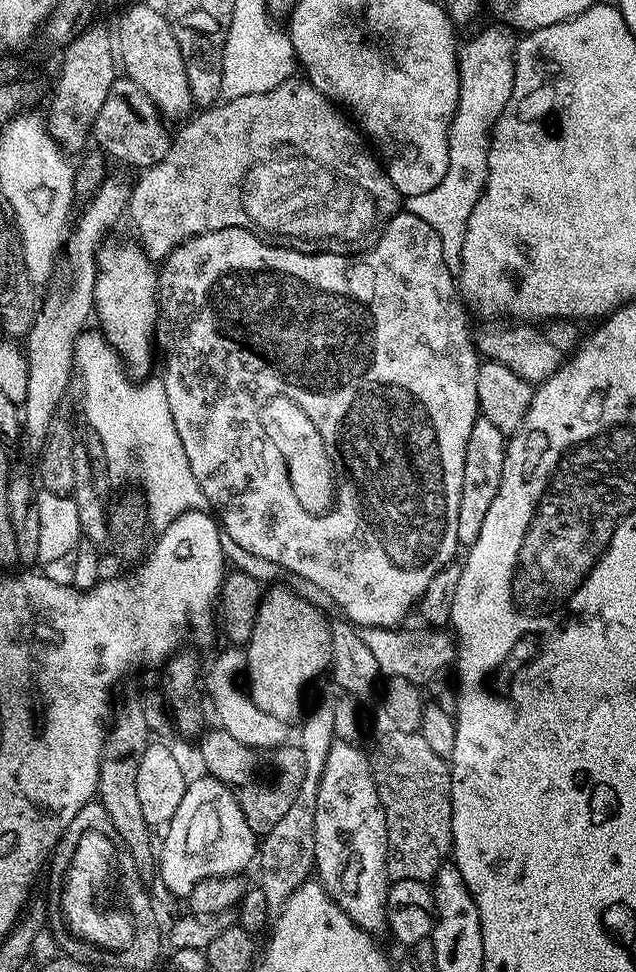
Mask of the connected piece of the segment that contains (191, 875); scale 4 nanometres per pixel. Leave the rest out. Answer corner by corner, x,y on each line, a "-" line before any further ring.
209,779
207,783
189,783
178,810
174,810
174,818
168,821
163,829
164,841
160,844
160,850
158,846
158,866
160,862
158,880
165,883
176,898
187,898
190,890
194,890
194,886
198,886
198,882
206,878
241,875
245,871
244,867
251,860
253,863
258,856
258,837
250,830
250,822
246,822
242,814
242,806
238,806
232,789
214,779

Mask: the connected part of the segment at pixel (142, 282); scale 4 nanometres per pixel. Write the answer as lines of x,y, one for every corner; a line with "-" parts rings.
139,243
111,244
98,256
94,316
100,319
99,331
111,342
125,365
141,364
148,368
152,364
158,319
158,272

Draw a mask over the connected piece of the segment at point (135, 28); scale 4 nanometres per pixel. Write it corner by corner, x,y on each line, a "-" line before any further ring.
132,4
121,14
120,21
114,27
118,60
123,75
153,100
165,121
183,121
194,112
190,81
186,78
182,50
178,50
178,38
174,38
167,15
159,7
156,8
148,4

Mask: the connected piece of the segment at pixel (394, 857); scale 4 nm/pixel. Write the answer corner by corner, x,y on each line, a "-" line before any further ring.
385,731
385,736
376,744
376,749
370,752
370,763
372,765
372,777
378,790
380,805
386,818
386,830
388,831
388,875
392,880
423,880
431,881
438,874
438,870
444,867
452,851
452,770
447,759
439,757
430,750
429,743
426,742
419,732
394,732

